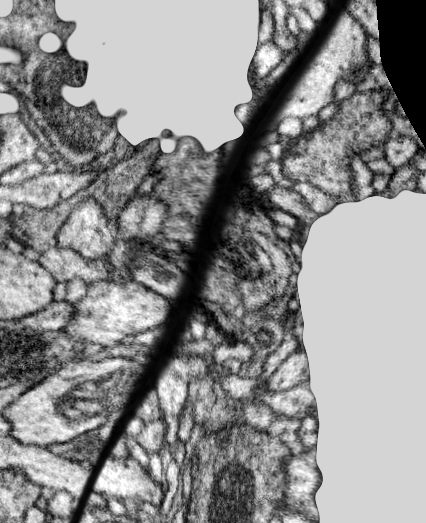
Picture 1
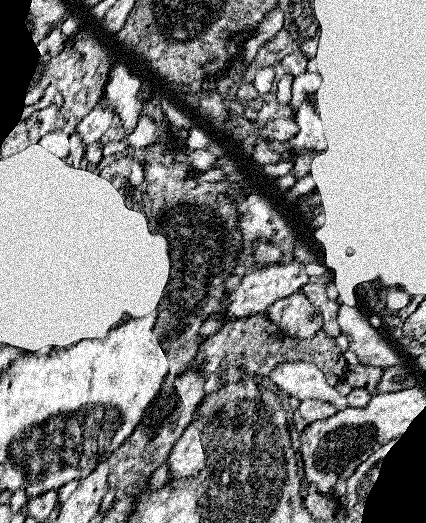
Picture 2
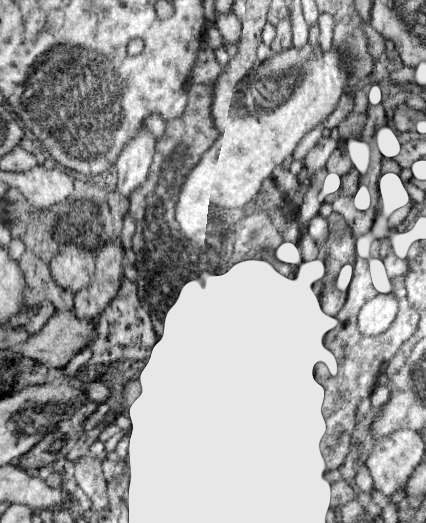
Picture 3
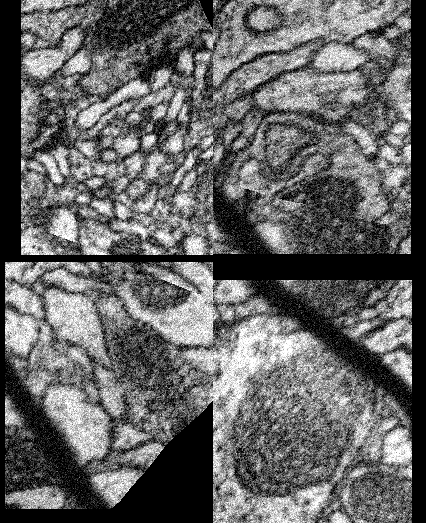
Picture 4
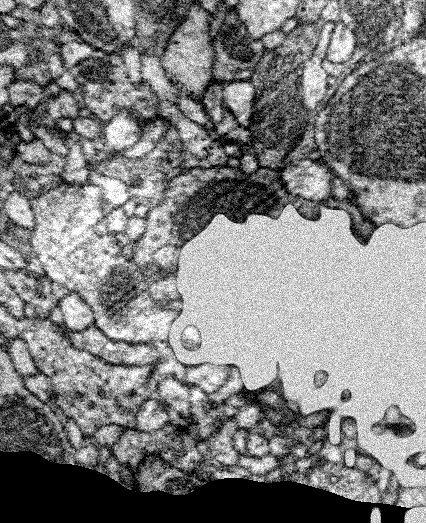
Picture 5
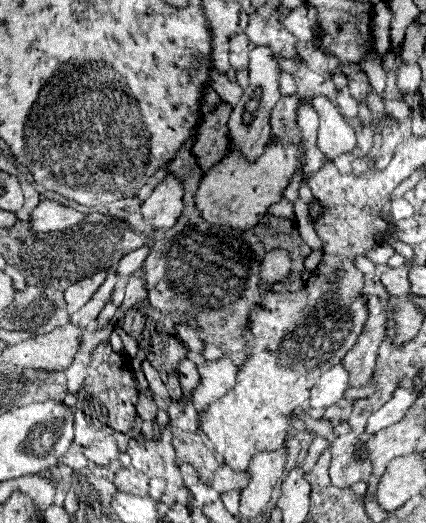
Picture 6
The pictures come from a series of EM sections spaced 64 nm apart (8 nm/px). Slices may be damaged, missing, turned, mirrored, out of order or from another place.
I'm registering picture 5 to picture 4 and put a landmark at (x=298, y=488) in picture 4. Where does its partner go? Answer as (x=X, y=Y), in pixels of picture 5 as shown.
(x=417, y=73)

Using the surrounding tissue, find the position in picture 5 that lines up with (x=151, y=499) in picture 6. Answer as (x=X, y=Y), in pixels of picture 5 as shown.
(x=9, y=100)

